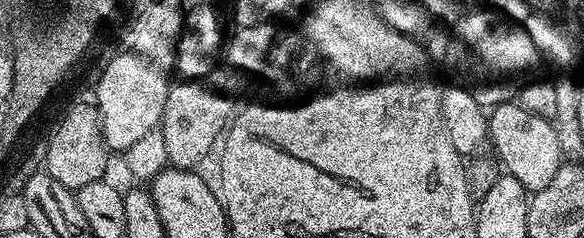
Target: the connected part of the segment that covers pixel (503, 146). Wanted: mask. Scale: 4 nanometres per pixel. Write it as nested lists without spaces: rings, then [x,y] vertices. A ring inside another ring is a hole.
[[[507,102],[498,105],[489,113],[489,143],[494,144],[493,155],[500,161],[501,167],[516,182],[520,182],[533,194],[544,190],[553,180],[559,167],[564,164],[559,139],[556,130],[549,120],[540,118],[528,110],[524,110],[517,102]]]

